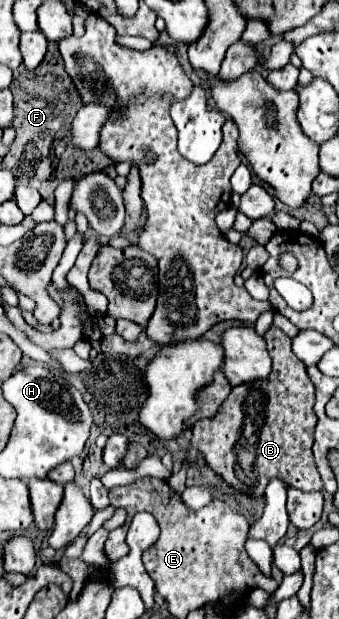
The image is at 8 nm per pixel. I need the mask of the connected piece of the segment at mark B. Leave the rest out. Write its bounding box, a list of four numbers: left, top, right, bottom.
[191,325,323,499]

